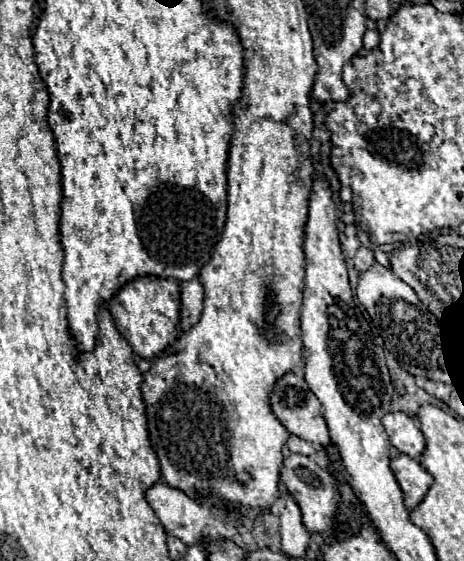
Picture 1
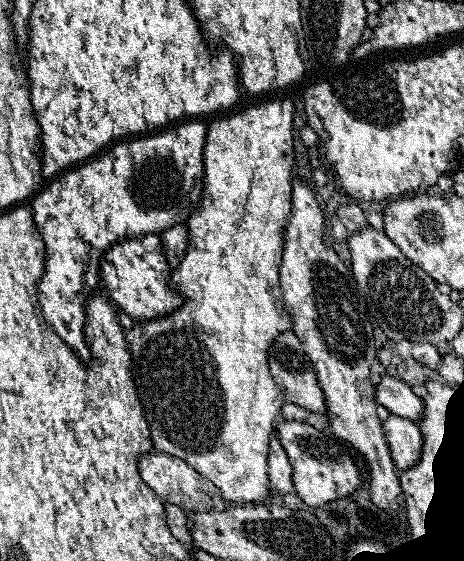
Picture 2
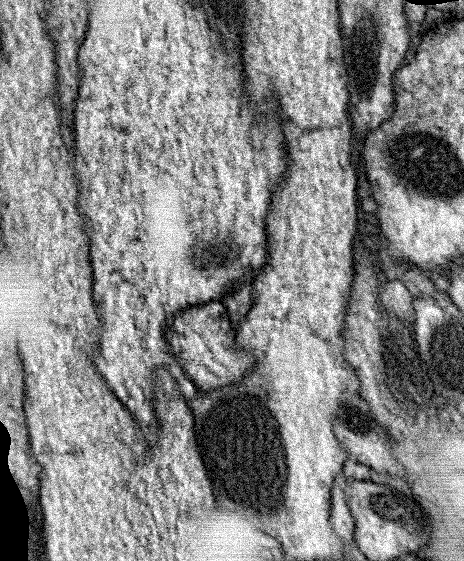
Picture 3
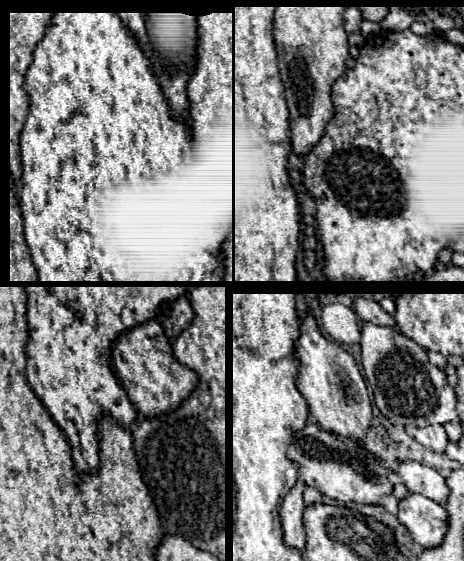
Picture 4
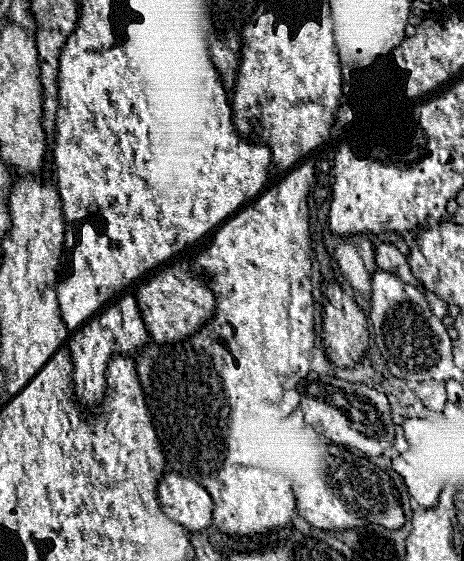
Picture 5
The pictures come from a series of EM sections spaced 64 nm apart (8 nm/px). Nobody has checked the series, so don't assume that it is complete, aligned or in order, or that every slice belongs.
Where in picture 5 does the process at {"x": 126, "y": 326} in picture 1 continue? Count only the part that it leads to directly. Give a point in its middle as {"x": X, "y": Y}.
{"x": 172, "y": 301}

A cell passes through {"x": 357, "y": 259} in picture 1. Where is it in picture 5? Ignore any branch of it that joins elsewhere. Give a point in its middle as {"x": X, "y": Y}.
{"x": 386, "y": 257}

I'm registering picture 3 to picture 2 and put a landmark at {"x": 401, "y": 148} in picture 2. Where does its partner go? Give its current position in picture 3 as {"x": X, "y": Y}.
{"x": 462, "y": 212}

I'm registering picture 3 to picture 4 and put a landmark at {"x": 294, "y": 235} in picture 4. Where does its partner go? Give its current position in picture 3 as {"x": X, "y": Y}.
{"x": 350, "y": 218}

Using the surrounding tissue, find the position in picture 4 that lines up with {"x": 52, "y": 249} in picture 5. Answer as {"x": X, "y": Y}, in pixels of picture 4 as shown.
{"x": 14, "y": 320}

